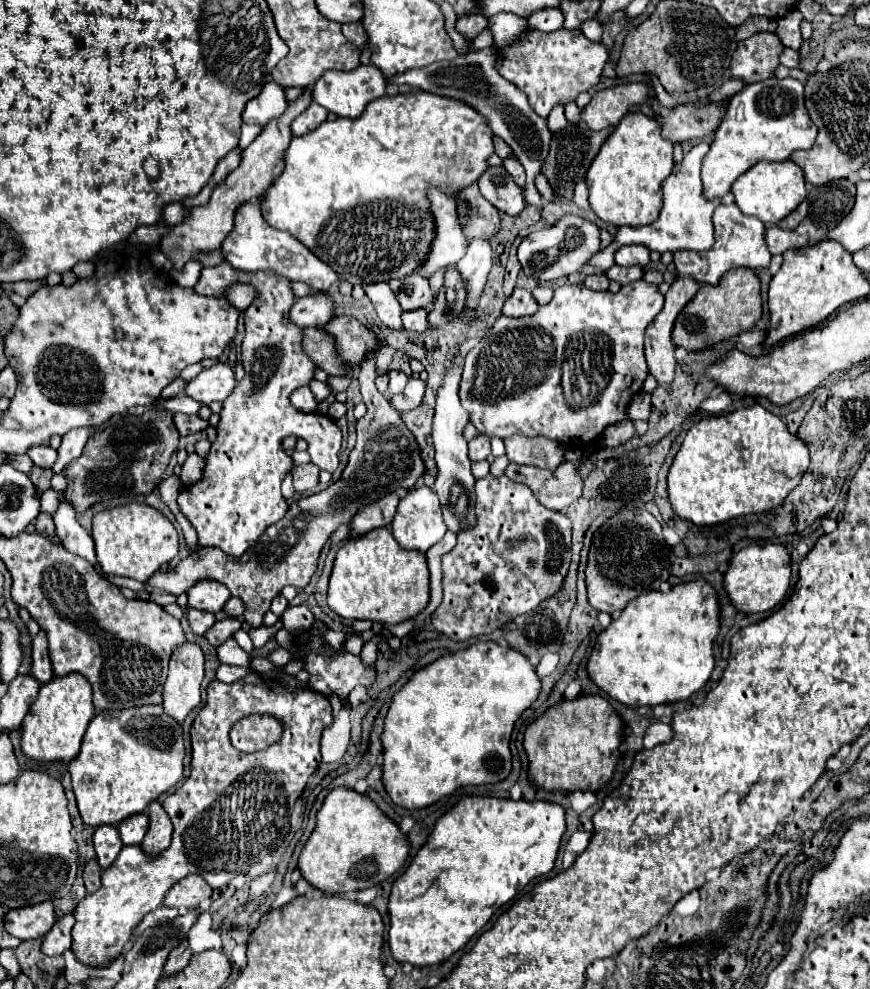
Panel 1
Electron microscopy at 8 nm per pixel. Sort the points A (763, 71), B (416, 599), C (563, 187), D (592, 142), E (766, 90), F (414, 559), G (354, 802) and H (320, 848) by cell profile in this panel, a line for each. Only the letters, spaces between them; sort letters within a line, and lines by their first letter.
A
B F
C D
E
G H

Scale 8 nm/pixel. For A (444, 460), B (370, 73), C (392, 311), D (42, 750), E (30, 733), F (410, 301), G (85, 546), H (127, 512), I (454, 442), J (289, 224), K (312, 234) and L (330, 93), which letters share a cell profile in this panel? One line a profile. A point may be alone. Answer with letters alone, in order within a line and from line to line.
A I
B L
C
D E
F
G
H
J K

